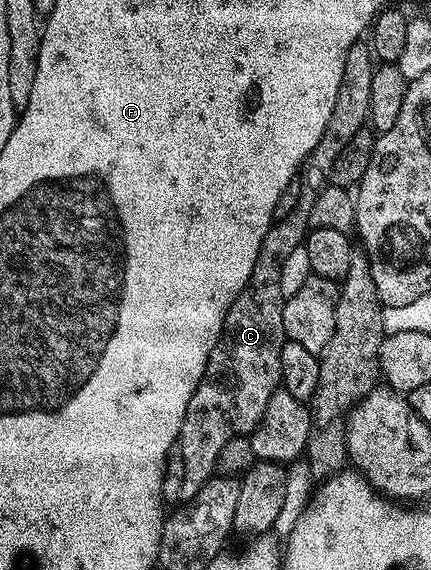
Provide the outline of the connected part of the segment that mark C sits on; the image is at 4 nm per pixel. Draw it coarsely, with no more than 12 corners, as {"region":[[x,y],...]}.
{"region":[[351,46],[301,168],[189,397],[184,496],[280,390],[281,269],[304,246],[333,161],[364,130],[373,51]]}

